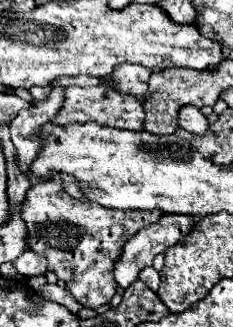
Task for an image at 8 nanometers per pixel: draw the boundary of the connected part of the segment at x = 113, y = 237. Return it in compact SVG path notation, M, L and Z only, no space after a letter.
M54 179L34 183L22 203L28 249L48 259L48 269L64 279L70 295L88 309L98 309L114 297L112 269L124 243L142 227L156 223L160 215L156 211L120 211L102 207L96 201L76 201Z

